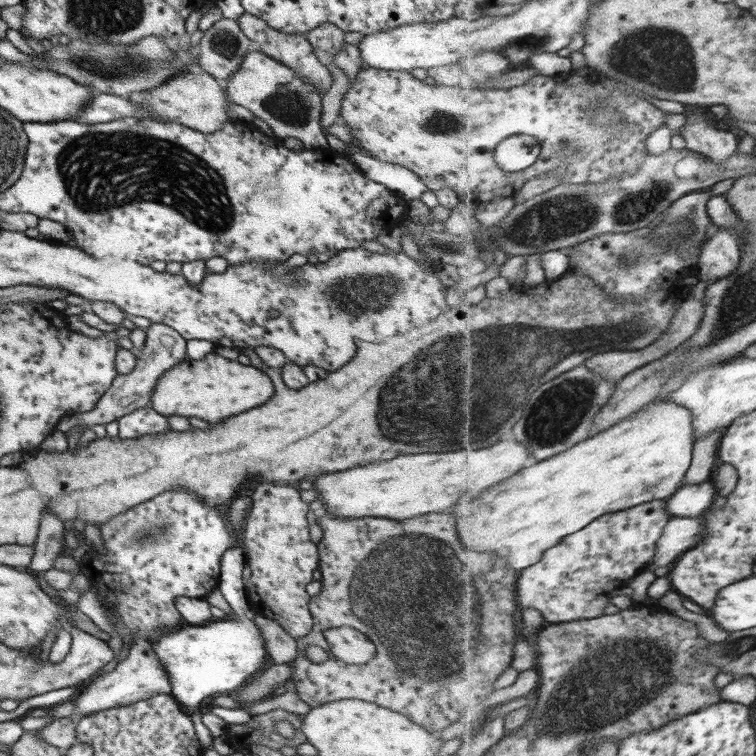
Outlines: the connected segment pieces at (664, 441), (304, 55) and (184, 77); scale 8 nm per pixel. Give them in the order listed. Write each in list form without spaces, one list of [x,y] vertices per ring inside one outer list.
[[[656,400],[634,416],[570,450],[545,461],[535,461],[530,467],[515,474],[510,482],[504,482],[502,486],[486,492],[482,498],[482,508],[478,506],[480,498],[460,498],[460,508],[466,508],[466,512],[462,512],[462,518],[458,518],[456,506],[456,528],[462,546],[466,546],[468,550],[474,546],[474,550],[498,552],[508,558],[510,566],[518,570],[530,568],[544,558],[544,552],[558,546],[574,532],[586,529],[601,516],[674,497],[684,486],[686,474],[693,465],[696,443],[692,410],[676,401]]]
[[[244,13],[237,19],[242,32],[252,41],[255,49],[262,51],[274,60],[289,66],[302,81],[309,82],[318,90],[318,94],[326,94],[332,88],[333,76],[324,66],[313,51],[313,46],[309,43],[305,34],[286,34],[279,30],[274,30],[268,26],[261,18],[250,13]]]
[[[188,70],[169,78],[154,90],[143,91],[140,106],[148,109],[150,119],[163,123],[176,123],[192,130],[210,134],[222,130],[224,124],[233,121],[228,117],[228,96],[222,82],[208,73],[192,74]]]

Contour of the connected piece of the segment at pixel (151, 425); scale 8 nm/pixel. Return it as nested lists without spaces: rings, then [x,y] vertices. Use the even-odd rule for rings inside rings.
[[[152,406],[133,410],[118,420],[119,436],[124,440],[135,440],[136,437],[156,436],[160,432],[168,432],[169,426],[167,417],[157,413]]]

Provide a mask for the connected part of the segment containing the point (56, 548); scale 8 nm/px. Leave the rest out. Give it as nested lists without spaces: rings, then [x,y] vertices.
[[[44,512],[35,552],[28,567],[31,572],[37,574],[52,569],[55,558],[65,552],[62,536],[64,536],[64,522],[58,516]]]

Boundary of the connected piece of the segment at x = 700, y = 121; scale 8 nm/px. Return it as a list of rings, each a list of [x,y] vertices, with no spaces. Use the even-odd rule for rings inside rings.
[[[690,112],[682,133],[686,148],[712,159],[716,164],[726,164],[739,153],[741,142],[732,133],[718,130],[712,123],[706,122],[706,116],[702,112]]]

